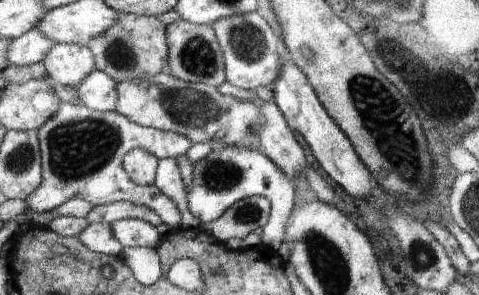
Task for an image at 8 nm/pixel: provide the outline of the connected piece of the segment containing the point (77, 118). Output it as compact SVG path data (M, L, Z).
M62 102L57 113L41 126L37 135L43 168L41 185L24 199L31 211L48 212L73 198L84 199L92 206L126 201L153 209L159 219L169 225L171 231L182 228L181 211L177 203L161 193L155 184L133 183L127 177L122 161L124 155L135 148L159 154L186 154L194 143L185 135L137 125L116 111L97 112L83 105L65 102Z

